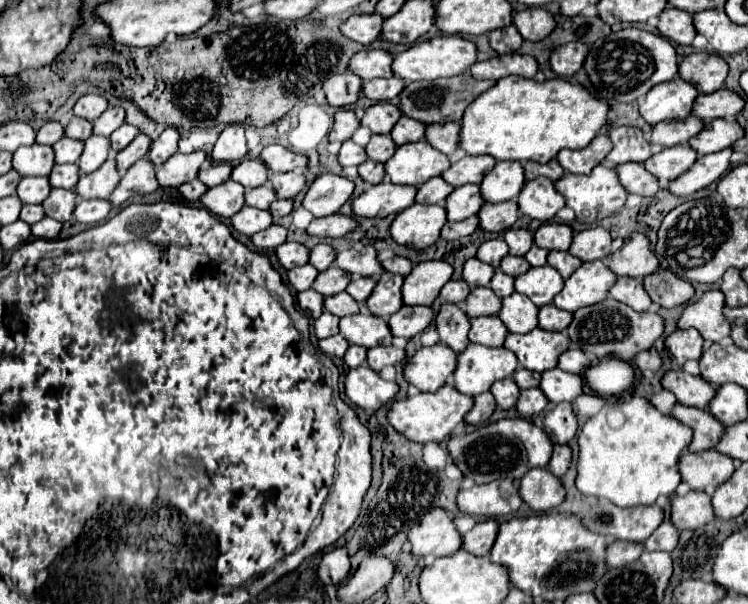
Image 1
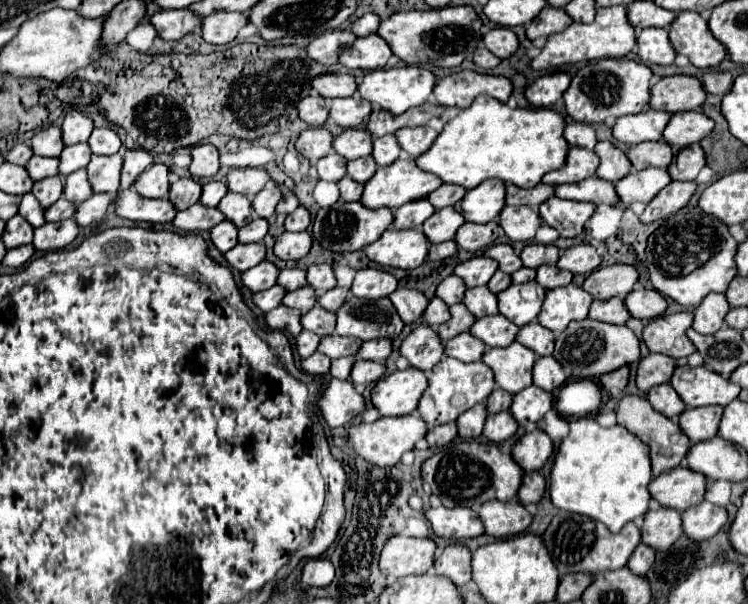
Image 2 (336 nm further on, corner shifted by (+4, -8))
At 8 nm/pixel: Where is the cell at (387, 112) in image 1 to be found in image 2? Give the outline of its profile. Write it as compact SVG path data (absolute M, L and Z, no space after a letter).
M344 129L344 133L334 139L334 149L348 161L366 157L372 153L372 135L368 129Z

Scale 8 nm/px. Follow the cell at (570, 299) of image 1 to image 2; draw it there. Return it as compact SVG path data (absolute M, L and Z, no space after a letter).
M576 283L552 289L546 293L546 301L538 315L538 323L554 333L560 333L568 327L572 319L586 319L590 305L592 295Z

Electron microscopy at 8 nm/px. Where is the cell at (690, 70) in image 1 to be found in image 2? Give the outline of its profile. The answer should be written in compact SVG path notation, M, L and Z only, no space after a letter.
M690 75L662 77L650 91L652 91L650 109L670 111L670 113L700 109L706 99L702 83Z

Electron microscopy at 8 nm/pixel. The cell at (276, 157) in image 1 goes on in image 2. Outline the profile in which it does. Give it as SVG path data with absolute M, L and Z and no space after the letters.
M234 169L226 177L228 191L242 193L248 199L252 199L268 181L270 175L264 169Z

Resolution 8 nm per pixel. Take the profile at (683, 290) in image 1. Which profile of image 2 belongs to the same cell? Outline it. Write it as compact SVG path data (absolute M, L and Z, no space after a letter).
M634 289L630 295L626 295L624 303L630 315L636 319L654 319L668 309L666 299L654 289Z

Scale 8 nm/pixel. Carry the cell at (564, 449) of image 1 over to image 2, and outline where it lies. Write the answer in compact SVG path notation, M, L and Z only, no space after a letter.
M532 471L532 473L524 475L522 487L518 491L518 499L524 505L538 503L542 499L544 491L546 491L546 479L544 479L544 475L540 471Z

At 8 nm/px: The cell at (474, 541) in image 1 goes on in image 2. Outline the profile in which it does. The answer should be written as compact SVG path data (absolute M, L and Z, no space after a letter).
M452 543L436 559L434 569L436 569L438 575L448 577L452 583L462 587L464 583L468 583L472 579L472 565L470 565L470 561L472 561L472 553L470 553L468 545Z

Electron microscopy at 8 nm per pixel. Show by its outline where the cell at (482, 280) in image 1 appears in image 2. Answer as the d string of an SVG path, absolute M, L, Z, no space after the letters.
M448 275L436 289L436 295L440 299L444 299L448 305L454 305L454 303L460 303L464 299L464 293L466 293L466 285L460 277L456 275Z

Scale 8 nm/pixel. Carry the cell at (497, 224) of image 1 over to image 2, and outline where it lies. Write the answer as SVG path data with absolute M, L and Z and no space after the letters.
M492 221L492 223L486 223L486 225L478 225L478 223L464 223L458 233L456 233L456 243L468 251L478 251L478 249L484 249L488 247L494 237L496 237L496 229L498 229L498 223Z

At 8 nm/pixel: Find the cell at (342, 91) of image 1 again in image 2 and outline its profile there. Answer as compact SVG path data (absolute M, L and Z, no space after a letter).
M310 93L296 107L298 107L300 119L306 121L310 127L322 127L328 119L328 105L326 105L326 99L320 97L320 93Z

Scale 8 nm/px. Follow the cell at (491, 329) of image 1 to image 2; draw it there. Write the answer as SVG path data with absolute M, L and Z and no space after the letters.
M468 331L456 335L454 339L450 339L450 341L446 343L446 355L454 357L454 359L460 359L460 361L464 361L464 363L480 361L482 355L484 355L484 351L486 351L484 341L472 337Z

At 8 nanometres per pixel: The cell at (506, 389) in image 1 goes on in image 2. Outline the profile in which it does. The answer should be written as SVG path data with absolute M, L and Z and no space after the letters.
M484 403L474 405L472 409L468 409L466 413L462 413L456 423L458 423L458 435L460 437L478 437L484 429L484 421L486 421L486 411L484 411Z

